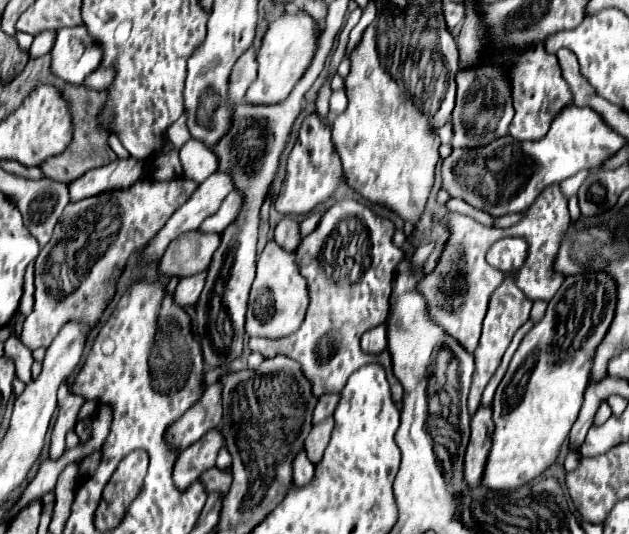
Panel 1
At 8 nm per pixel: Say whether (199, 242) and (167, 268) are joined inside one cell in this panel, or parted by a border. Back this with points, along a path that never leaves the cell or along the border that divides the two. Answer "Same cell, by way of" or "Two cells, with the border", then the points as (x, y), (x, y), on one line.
Same cell, by way of (184, 256)

